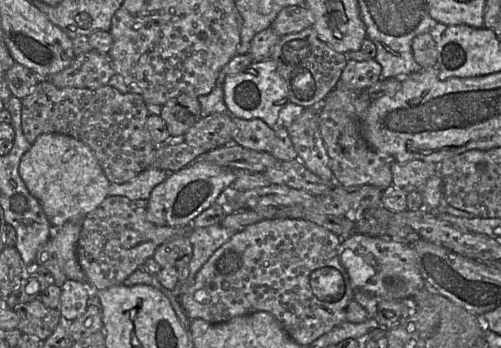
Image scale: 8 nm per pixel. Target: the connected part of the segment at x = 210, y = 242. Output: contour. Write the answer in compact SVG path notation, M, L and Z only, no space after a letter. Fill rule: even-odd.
M220 224L192 228L188 233L188 238L192 245L192 257L188 265L189 275L181 284L191 284L204 263L236 232L239 231L228 230Z

